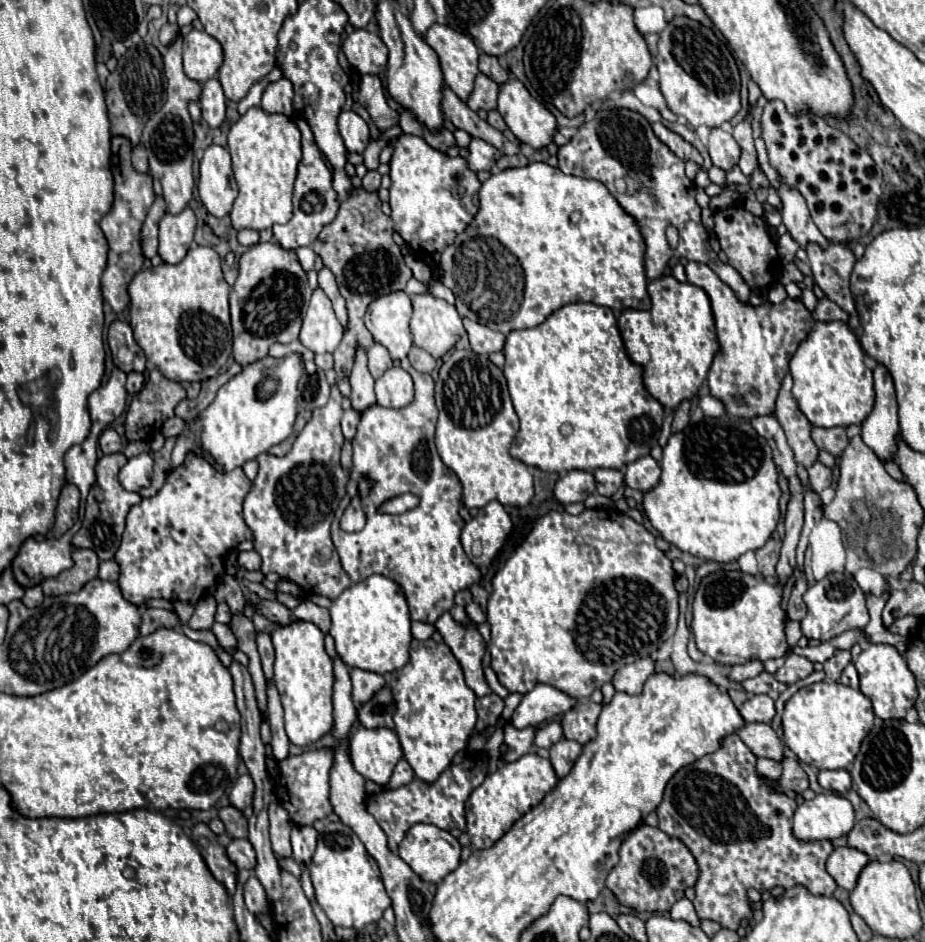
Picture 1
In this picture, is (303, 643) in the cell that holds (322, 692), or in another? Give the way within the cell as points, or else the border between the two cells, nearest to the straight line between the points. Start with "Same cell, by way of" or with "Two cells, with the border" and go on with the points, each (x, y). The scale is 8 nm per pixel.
Same cell, by way of (316, 676), (310, 671)

